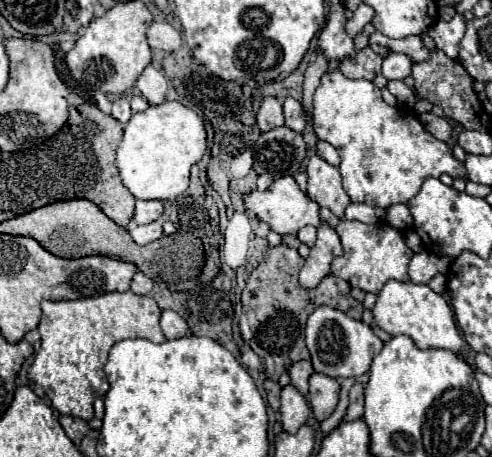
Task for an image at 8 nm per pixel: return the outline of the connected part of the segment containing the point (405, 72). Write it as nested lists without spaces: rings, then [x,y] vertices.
[[[390,52],[382,64],[382,76],[386,80],[404,80],[412,72],[412,60],[406,54]]]

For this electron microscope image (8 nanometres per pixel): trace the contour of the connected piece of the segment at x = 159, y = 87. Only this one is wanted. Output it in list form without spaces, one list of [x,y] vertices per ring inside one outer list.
[[[148,66],[138,82],[136,82],[140,94],[154,106],[154,104],[162,104],[166,98],[166,90],[168,90],[168,82],[164,78],[164,74],[160,70],[156,70],[154,66]]]

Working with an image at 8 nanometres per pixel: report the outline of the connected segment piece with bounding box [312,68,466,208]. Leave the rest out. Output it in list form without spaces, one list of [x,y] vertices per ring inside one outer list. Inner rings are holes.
[[[338,68],[332,72],[324,72],[320,86],[314,92],[312,122],[316,136],[320,140],[326,140],[340,152],[342,184],[352,202],[364,202],[378,208],[388,208],[398,202],[408,202],[420,190],[422,180],[428,176],[438,178],[440,174],[448,174],[452,178],[458,176],[466,178],[464,164],[452,156],[448,144],[428,134],[414,114],[384,104],[380,96],[380,88],[376,88],[370,80],[350,80]]]

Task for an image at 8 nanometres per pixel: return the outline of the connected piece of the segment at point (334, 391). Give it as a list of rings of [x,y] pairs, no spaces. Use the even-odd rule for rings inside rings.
[[[314,372],[310,378],[308,400],[316,422],[326,420],[334,412],[338,398],[340,398],[340,382],[336,378],[328,378],[326,374]]]

